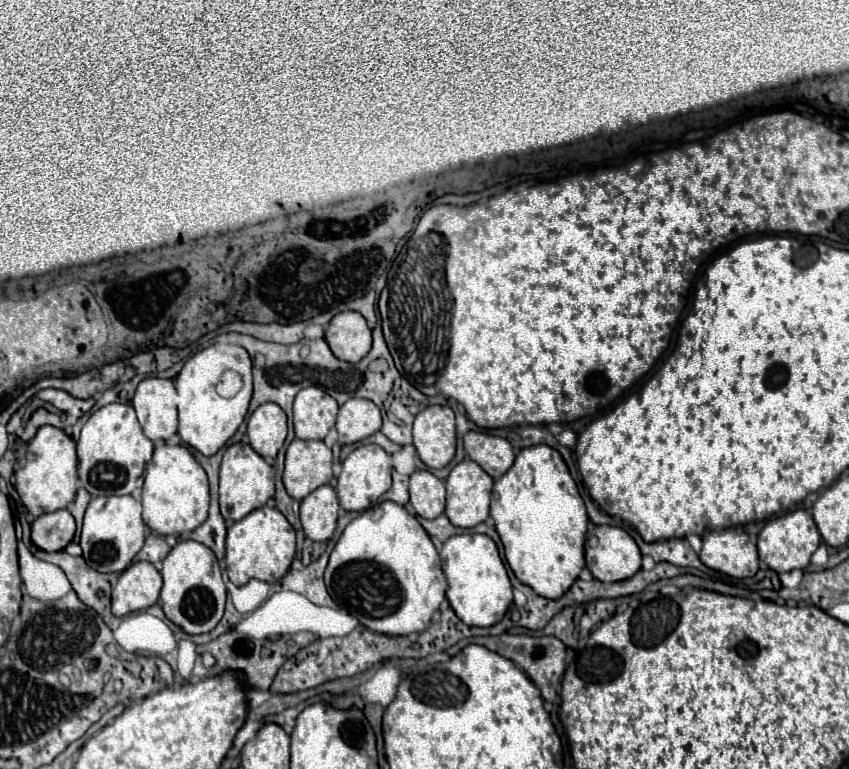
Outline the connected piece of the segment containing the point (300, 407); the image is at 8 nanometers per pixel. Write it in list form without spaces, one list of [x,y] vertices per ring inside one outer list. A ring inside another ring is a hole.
[[[304,388],[302,392],[298,392],[298,396],[294,400],[294,432],[296,432],[296,438],[300,438],[300,440],[324,440],[328,430],[334,428],[336,414],[338,414],[338,404],[332,396],[328,396],[320,388]]]

